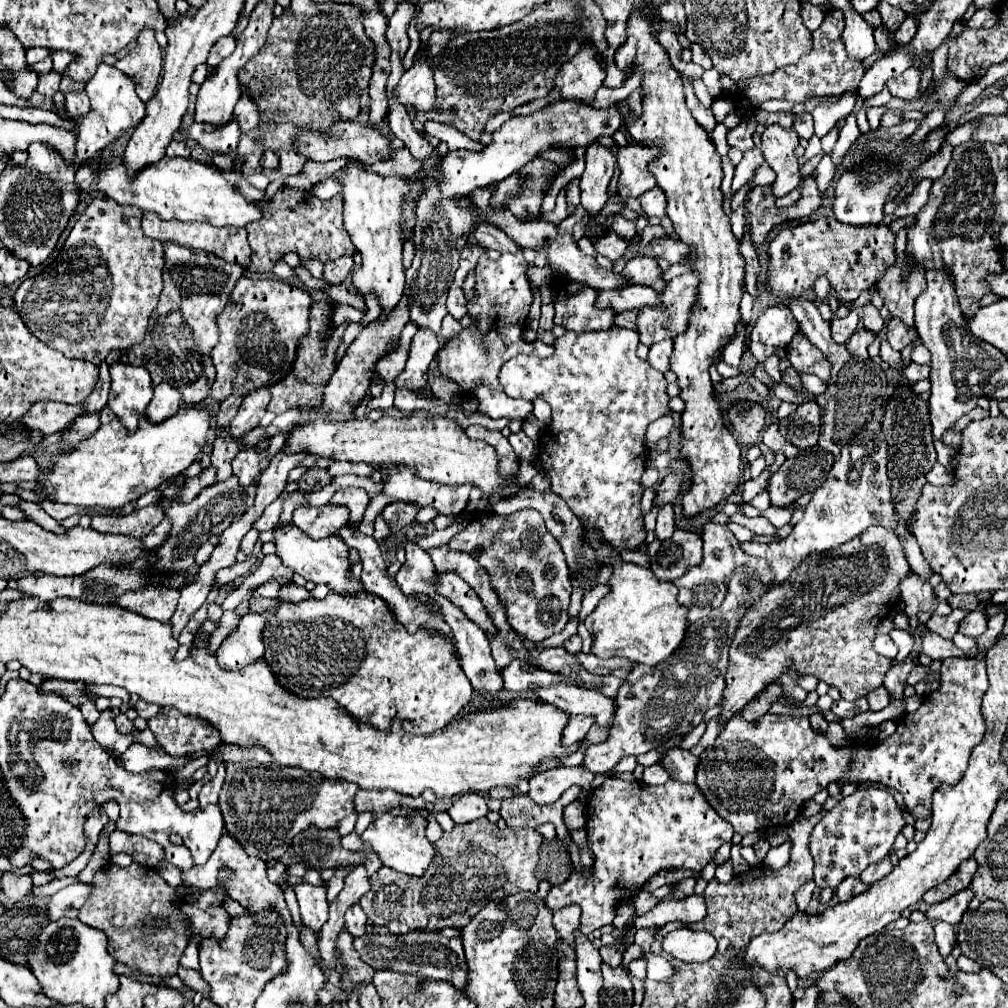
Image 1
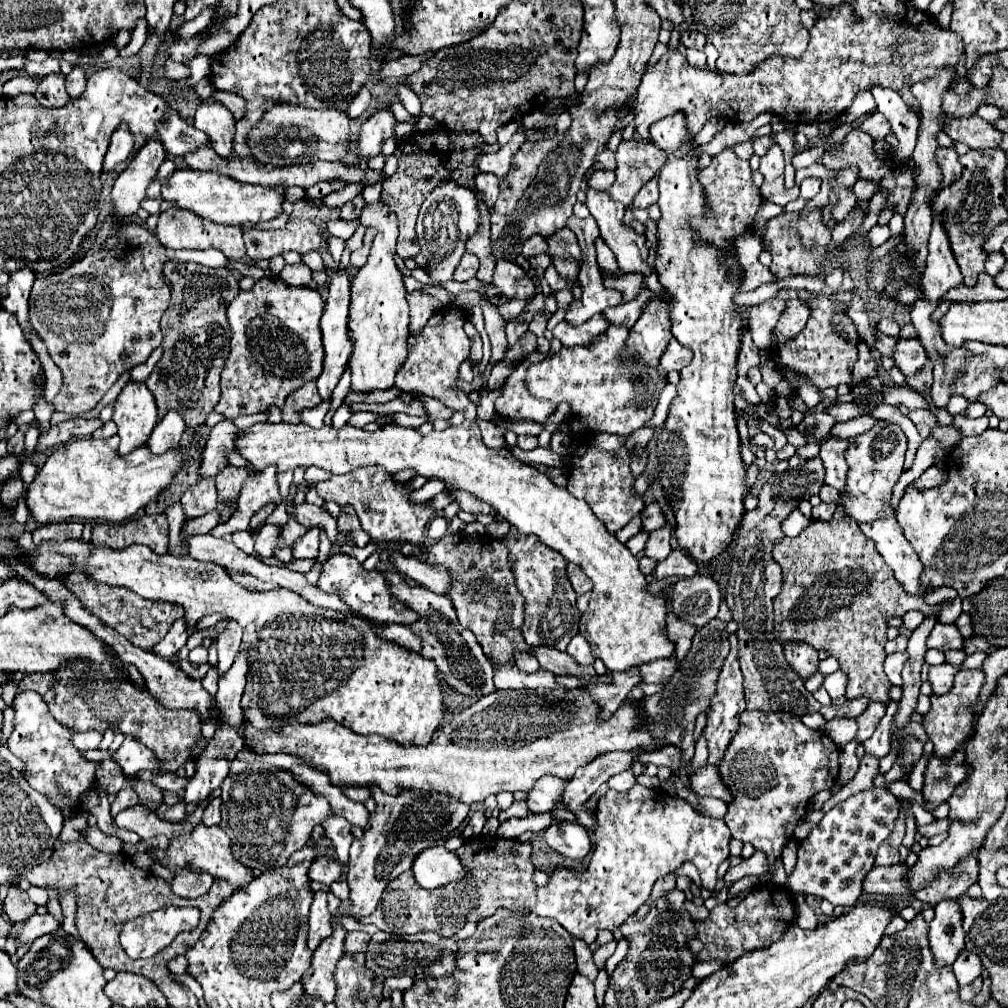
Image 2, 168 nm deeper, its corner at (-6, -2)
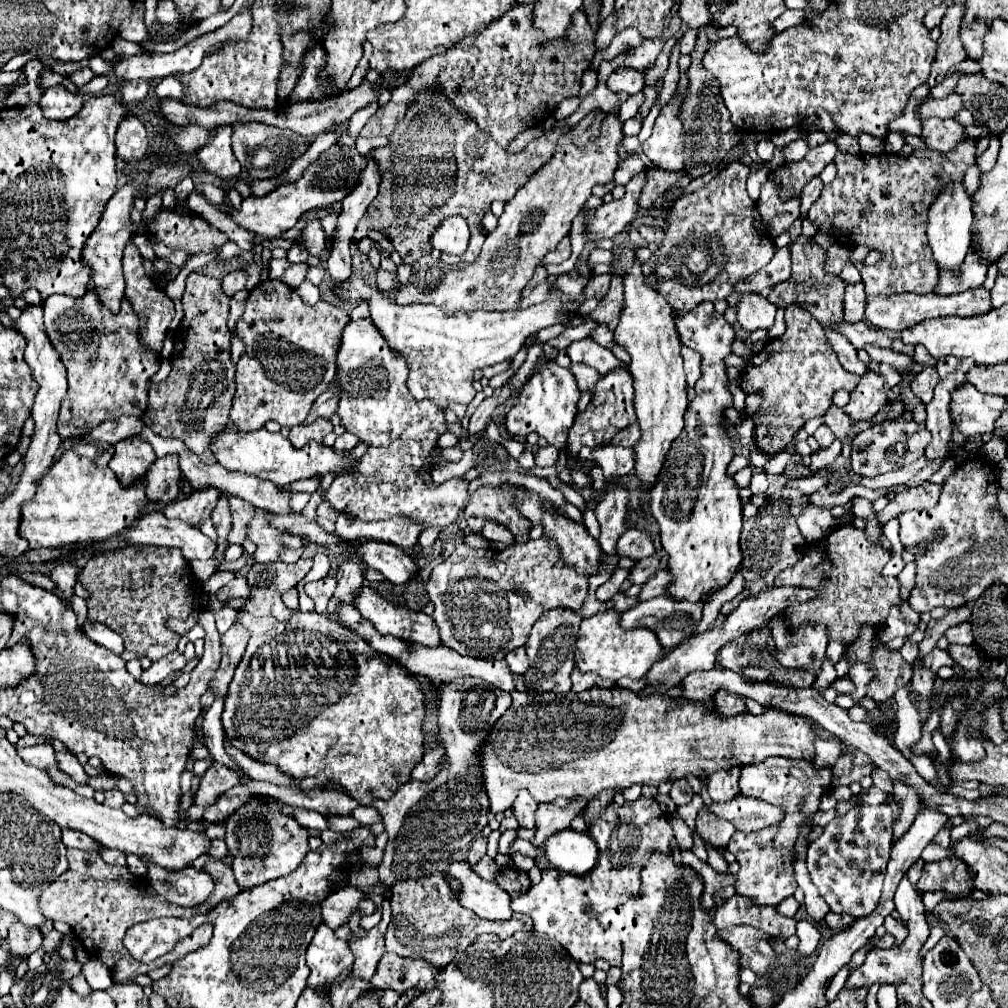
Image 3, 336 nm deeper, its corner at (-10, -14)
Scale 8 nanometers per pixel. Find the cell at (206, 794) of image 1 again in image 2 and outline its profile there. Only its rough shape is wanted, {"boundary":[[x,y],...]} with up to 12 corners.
{"boundary":[[217,797],[205,807],[203,823],[219,825],[221,821],[219,805]]}

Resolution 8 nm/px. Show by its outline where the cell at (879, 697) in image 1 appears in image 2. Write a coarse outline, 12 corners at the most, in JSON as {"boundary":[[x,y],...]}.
{"boundary":[[871,703],[857,721],[855,741],[869,739],[885,715],[885,703]]}

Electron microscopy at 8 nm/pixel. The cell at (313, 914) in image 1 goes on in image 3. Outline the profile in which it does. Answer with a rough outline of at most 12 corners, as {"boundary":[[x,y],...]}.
{"boundary":[[319,923],[307,987],[333,985],[353,965],[345,941]]}

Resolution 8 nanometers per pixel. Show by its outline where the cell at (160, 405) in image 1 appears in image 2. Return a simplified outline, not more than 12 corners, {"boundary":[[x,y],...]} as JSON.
{"boundary":[[169,411],[153,429],[147,447],[165,453],[179,447],[185,423]]}

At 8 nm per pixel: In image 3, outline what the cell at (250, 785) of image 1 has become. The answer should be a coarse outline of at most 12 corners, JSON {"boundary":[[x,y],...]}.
{"boundary":[[261,797],[229,819],[241,889],[293,873],[309,829]]}

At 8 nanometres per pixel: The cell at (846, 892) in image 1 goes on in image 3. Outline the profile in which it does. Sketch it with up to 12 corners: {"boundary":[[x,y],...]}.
{"boundary":[[955,855],[925,863],[917,891],[969,897],[973,875]]}

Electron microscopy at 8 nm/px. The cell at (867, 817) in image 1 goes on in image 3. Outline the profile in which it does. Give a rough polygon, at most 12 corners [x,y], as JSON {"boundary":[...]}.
{"boundary":[[859,805],[807,851],[833,913],[879,903],[893,811]]}

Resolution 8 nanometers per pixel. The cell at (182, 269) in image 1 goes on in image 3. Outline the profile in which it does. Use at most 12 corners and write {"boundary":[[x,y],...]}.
{"boundary":[[189,273],[145,425],[215,463],[235,393],[229,297]]}

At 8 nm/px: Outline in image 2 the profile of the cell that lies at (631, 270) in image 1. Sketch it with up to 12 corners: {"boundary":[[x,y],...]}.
{"boundary":[[619,273],[613,277],[613,289],[631,301],[643,287],[639,273]]}

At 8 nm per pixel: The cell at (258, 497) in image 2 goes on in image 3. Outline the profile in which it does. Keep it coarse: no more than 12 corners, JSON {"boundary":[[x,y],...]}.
{"boundary":[[255,509],[247,539],[259,563],[277,561],[281,547],[301,547],[299,537],[273,527],[271,511]]}

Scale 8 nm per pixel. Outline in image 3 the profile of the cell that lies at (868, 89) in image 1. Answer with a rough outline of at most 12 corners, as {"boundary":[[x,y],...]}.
{"boundary":[[895,131],[885,137],[885,151],[897,153],[905,145],[903,133]]}

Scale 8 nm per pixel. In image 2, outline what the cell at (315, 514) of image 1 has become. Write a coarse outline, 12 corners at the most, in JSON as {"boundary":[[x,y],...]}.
{"boundary":[[311,529],[293,545],[293,559],[315,559],[319,529]]}

